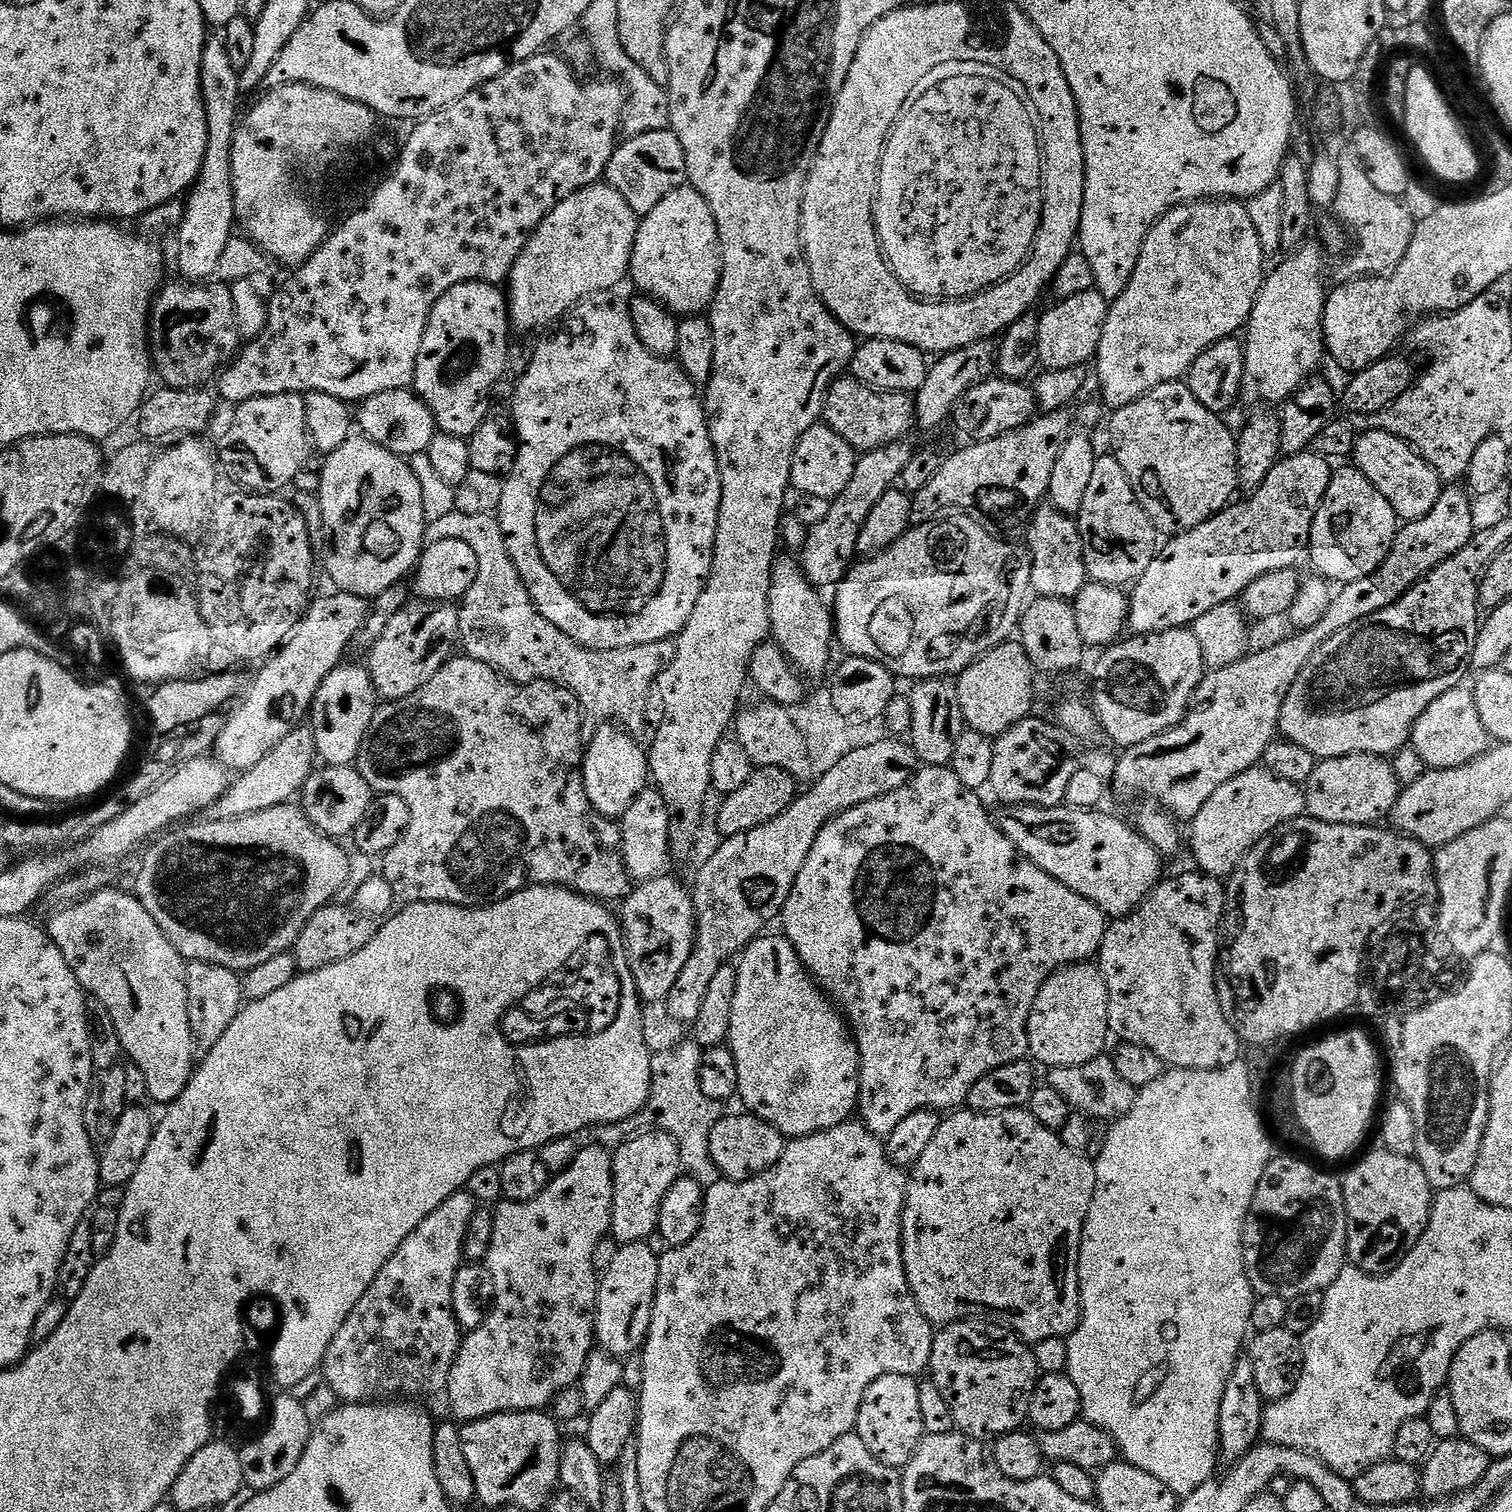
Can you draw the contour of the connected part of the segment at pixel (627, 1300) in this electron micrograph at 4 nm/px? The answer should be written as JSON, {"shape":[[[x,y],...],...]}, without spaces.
{"shape":[[[648,1242],[619,1245],[614,1262],[598,1280],[594,1340],[603,1351],[617,1358],[639,1353],[648,1337],[660,1269],[660,1256],[650,1245]]]}

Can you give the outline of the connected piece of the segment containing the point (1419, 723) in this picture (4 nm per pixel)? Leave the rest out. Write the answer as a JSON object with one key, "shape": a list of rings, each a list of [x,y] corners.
{"shape":[[[1457,686],[1442,694],[1442,698],[1430,702],[1430,706],[1426,706],[1426,710],[1422,710],[1414,722],[1410,747],[1419,754],[1424,765],[1432,770],[1466,766],[1466,762],[1487,752],[1490,737],[1482,726],[1482,720],[1478,718],[1471,691],[1467,687]]]}

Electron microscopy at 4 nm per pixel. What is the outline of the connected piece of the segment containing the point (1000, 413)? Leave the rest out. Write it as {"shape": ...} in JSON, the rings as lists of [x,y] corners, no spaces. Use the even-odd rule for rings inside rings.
{"shape":[[[1005,378],[981,380],[954,406],[950,417],[953,424],[969,441],[993,440],[1007,432],[1013,432],[1037,415],[1038,409],[1033,389],[1027,383]],[[998,379],[998,380],[996,380]]]}

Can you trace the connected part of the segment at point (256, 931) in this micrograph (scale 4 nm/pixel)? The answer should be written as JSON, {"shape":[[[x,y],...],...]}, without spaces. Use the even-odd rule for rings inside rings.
{"shape":[[[292,802],[279,804],[270,810],[262,810],[258,814],[250,814],[237,820],[188,822],[167,834],[161,835],[143,853],[143,855],[145,854],[144,865],[141,866],[140,873],[136,876],[134,895],[137,900],[142,902],[142,906],[146,906],[150,918],[154,918],[154,922],[158,922],[158,926],[166,934],[166,938],[178,949],[185,961],[213,964],[228,968],[237,974],[246,974],[254,966],[262,966],[262,962],[267,962],[268,959],[289,951],[295,945],[296,939],[302,934],[308,919],[317,910],[333,903],[339,897],[336,895],[343,890],[344,883],[348,880],[348,856],[339,846],[341,845],[335,839],[332,839],[331,836],[325,836],[314,827],[303,811]]]}

